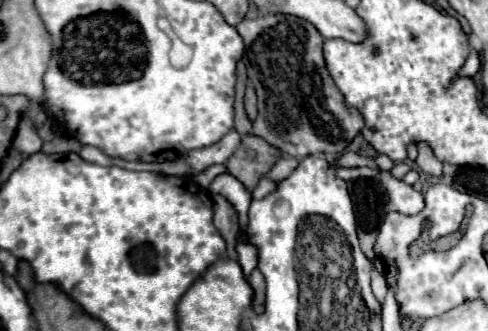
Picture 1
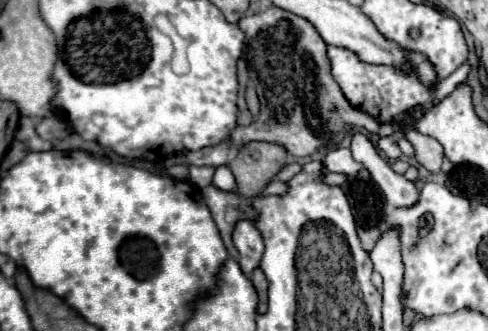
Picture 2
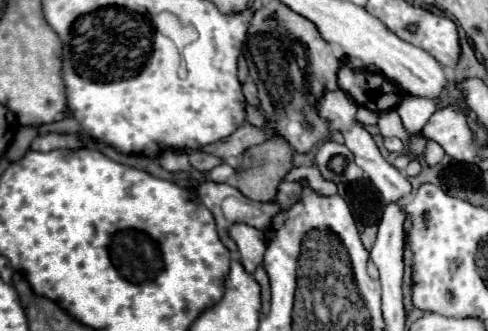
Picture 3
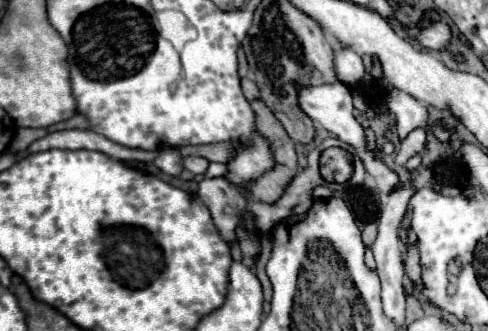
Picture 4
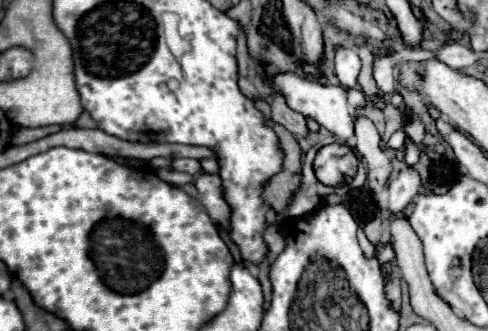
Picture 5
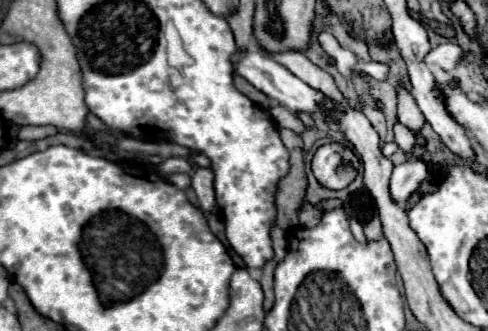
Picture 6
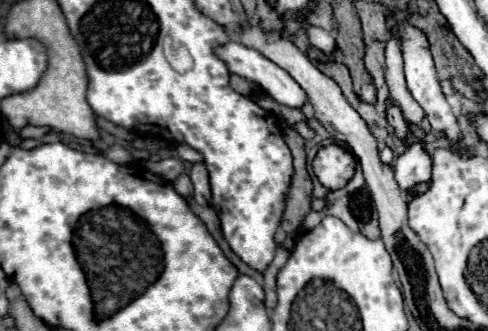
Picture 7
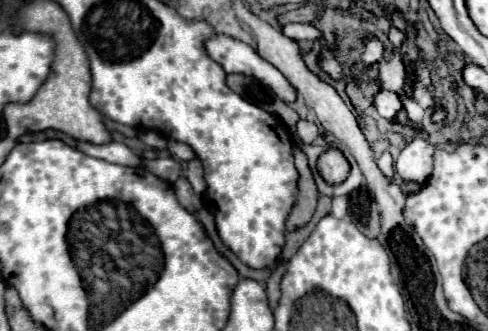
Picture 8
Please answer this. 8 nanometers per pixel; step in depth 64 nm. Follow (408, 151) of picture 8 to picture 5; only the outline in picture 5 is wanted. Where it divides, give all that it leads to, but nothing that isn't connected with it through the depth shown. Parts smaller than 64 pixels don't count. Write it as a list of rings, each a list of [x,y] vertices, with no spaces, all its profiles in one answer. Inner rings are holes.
[[[408,166],[400,170],[386,188],[375,195],[378,207],[389,212],[402,212],[410,200],[418,194],[420,190],[420,174],[416,168]]]

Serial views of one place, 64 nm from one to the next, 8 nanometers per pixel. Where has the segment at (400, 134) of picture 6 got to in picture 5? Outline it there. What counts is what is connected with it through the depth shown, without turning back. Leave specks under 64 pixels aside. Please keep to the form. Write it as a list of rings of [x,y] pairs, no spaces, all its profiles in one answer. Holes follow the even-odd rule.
[[[406,136],[406,138],[404,138],[404,162],[406,162],[408,166],[414,166],[414,164],[418,162],[418,154],[420,154],[418,146]]]

